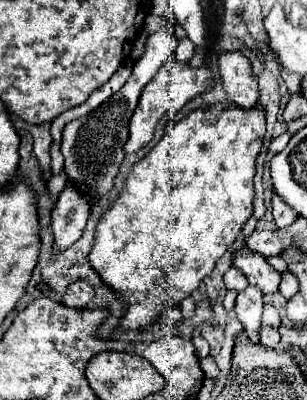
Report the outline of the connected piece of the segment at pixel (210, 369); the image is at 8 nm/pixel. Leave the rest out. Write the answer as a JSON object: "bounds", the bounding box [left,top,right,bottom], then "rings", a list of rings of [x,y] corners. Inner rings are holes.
{"bounds":[200,356,220,378],"rings":[[[211,356],[200,360],[200,367],[203,370],[205,377],[216,378],[220,375],[220,370],[218,369],[214,359]]]}

